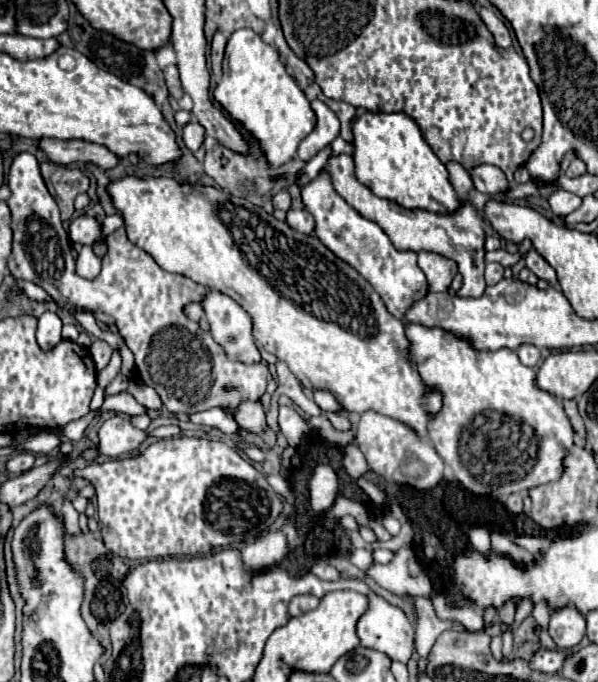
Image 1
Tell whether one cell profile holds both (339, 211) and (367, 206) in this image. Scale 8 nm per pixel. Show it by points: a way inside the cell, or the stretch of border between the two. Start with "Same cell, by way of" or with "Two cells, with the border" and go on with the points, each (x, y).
Two cells, with the border (325, 169), (330, 173), (335, 191), (359, 215), (369, 219), (369, 221), (373, 221), (373, 223), (377, 223), (399, 251), (414, 251), (418, 254)

